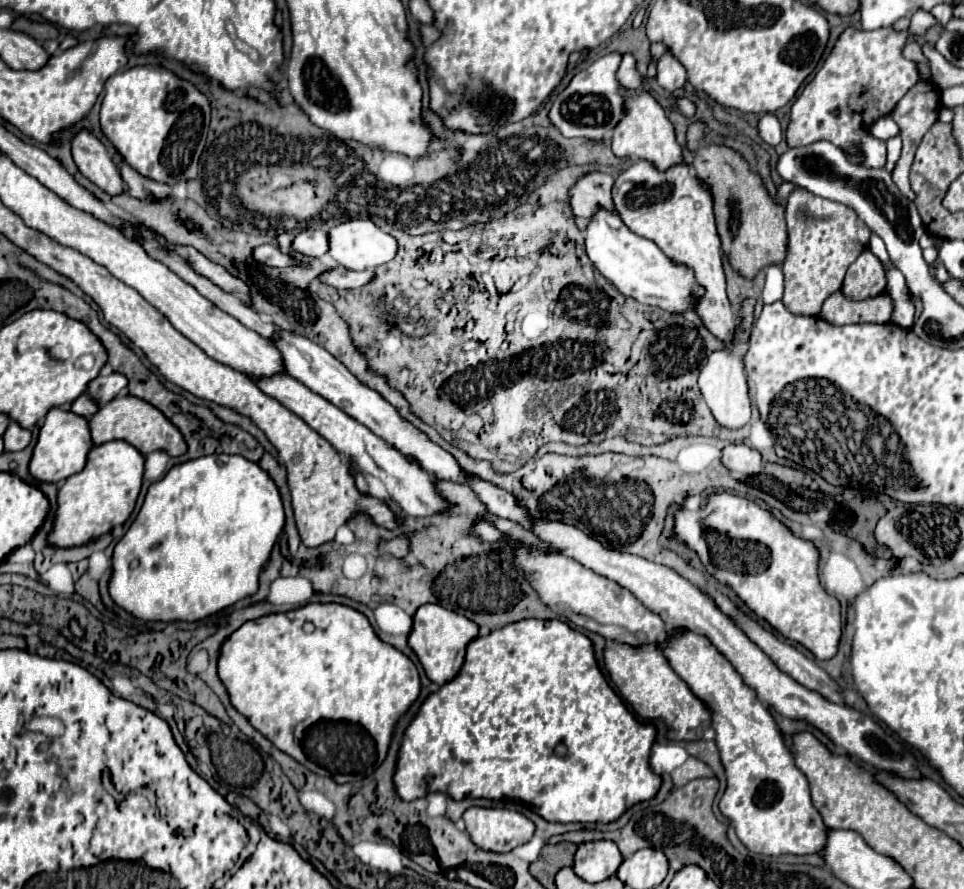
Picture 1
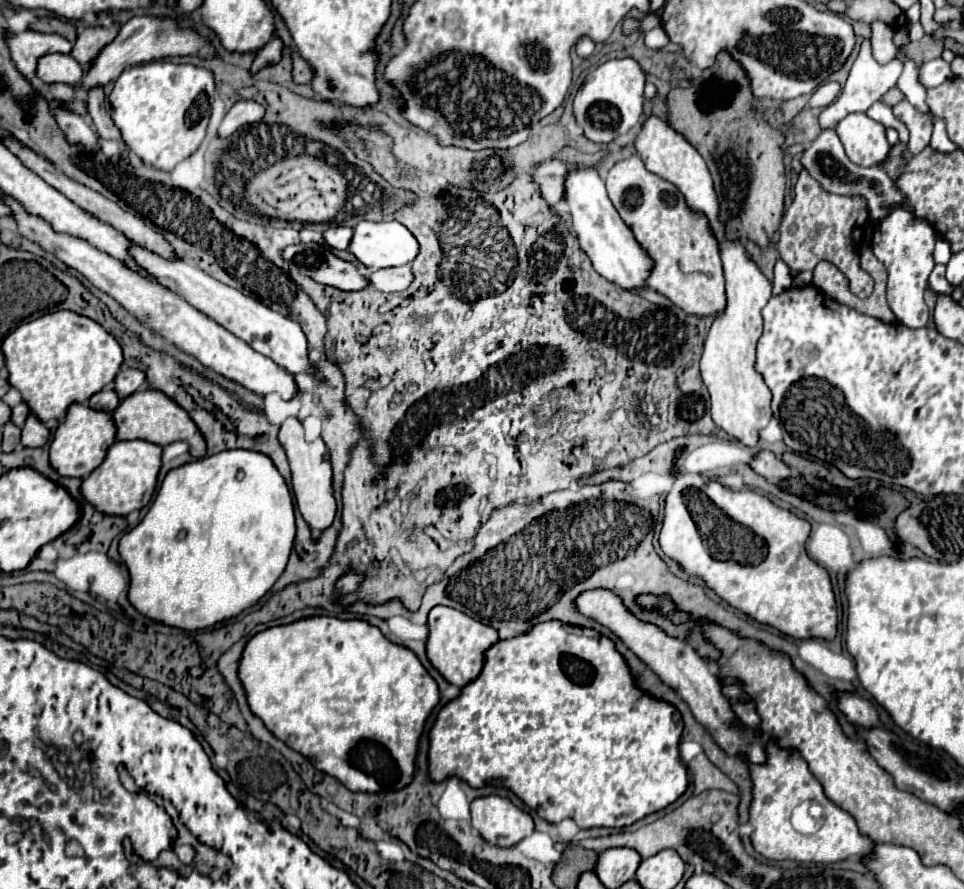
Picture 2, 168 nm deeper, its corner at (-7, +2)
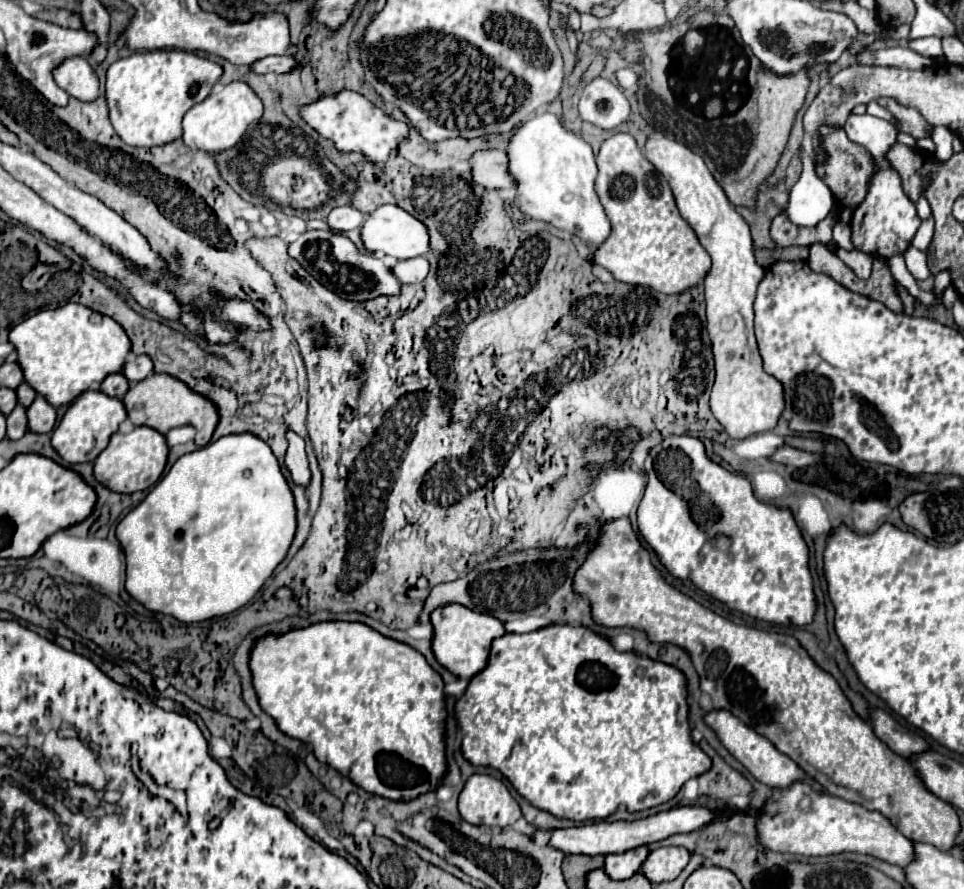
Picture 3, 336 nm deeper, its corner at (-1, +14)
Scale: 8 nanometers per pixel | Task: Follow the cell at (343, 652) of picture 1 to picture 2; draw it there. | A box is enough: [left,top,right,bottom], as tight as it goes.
[237,616,439,792]

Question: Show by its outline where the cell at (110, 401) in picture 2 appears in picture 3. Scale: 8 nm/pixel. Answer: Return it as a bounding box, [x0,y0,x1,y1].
[101,374,129,398]

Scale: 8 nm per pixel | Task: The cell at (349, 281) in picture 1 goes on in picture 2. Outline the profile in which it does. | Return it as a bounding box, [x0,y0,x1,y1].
[367,266,413,292]

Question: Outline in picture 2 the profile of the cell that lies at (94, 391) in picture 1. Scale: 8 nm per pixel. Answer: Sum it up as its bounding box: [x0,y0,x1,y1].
[113,368,145,400]

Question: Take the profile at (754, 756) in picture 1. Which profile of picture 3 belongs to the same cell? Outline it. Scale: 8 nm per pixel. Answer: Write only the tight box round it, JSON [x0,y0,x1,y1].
[757,782,915,868]

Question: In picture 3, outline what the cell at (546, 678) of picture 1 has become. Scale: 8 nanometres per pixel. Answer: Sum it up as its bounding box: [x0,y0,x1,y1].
[431,604,711,822]

